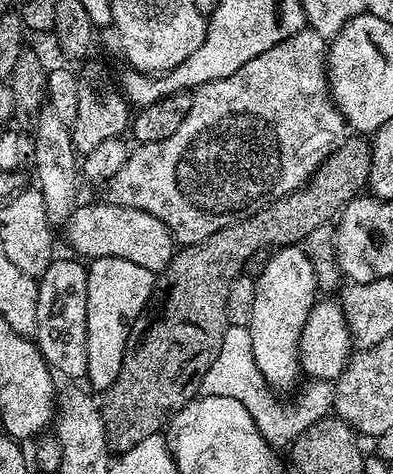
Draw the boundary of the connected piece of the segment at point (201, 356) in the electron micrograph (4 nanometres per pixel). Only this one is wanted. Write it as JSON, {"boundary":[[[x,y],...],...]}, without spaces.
{"boundary":[[[354,133],[343,139],[336,150],[324,160],[318,170],[310,176],[310,180],[298,191],[287,195],[279,195],[273,203],[260,208],[252,215],[228,225],[224,229],[216,229],[212,237],[199,243],[187,243],[181,249],[175,250],[174,262],[169,263],[157,276],[154,284],[154,294],[151,295],[145,311],[134,320],[130,326],[130,336],[124,349],[124,361],[120,369],[120,377],[112,381],[106,391],[101,392],[100,406],[102,420],[106,426],[106,441],[111,452],[121,453],[132,449],[144,437],[152,437],[163,430],[162,426],[169,424],[178,410],[184,405],[199,398],[202,391],[202,378],[208,369],[212,369],[212,361],[216,361],[216,353],[220,353],[220,341],[224,341],[224,333],[228,326],[226,310],[228,301],[225,294],[218,295],[166,295],[170,286],[177,281],[178,275],[182,279],[195,279],[198,283],[222,283],[229,285],[236,281],[238,275],[243,274],[244,261],[256,249],[277,249],[293,247],[301,244],[312,229],[337,220],[343,209],[353,199],[367,190],[370,182],[370,139]]]}

